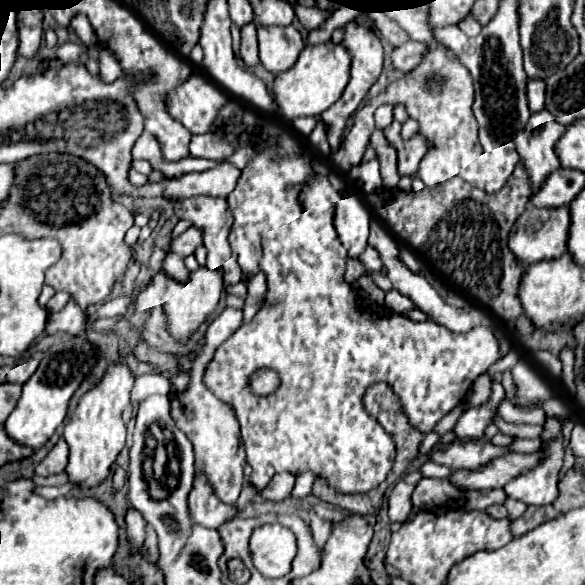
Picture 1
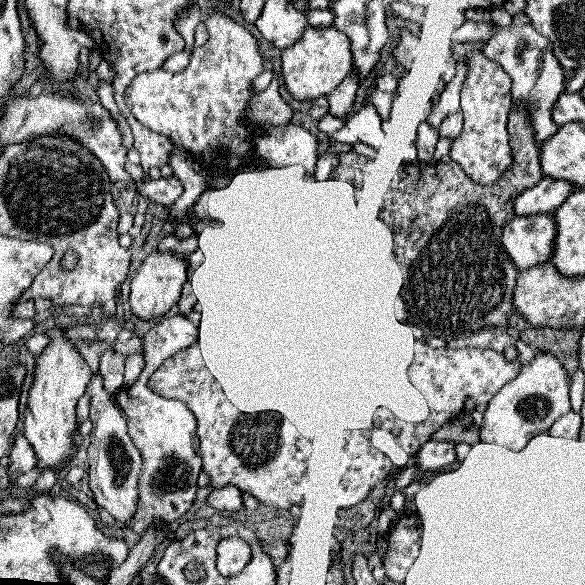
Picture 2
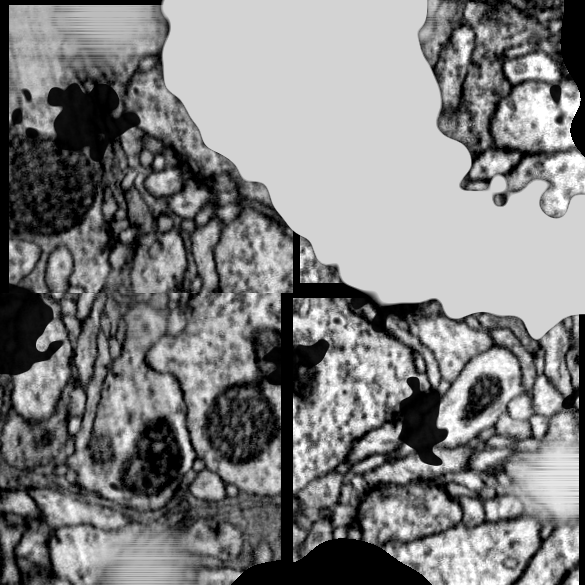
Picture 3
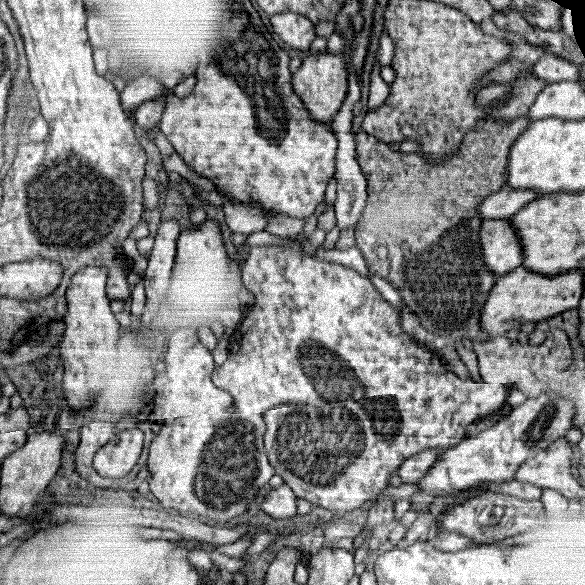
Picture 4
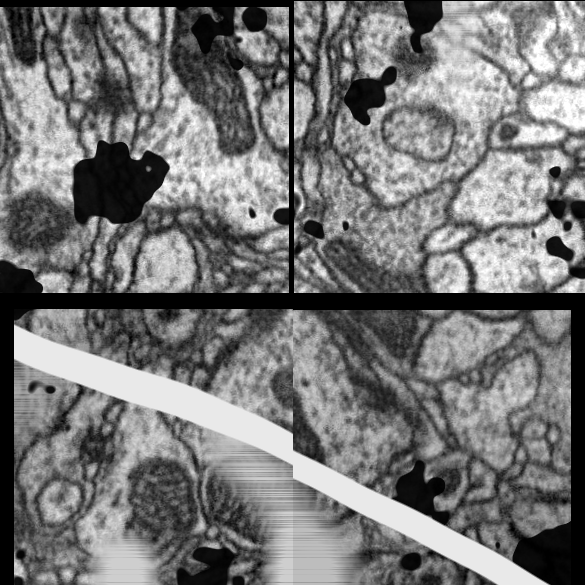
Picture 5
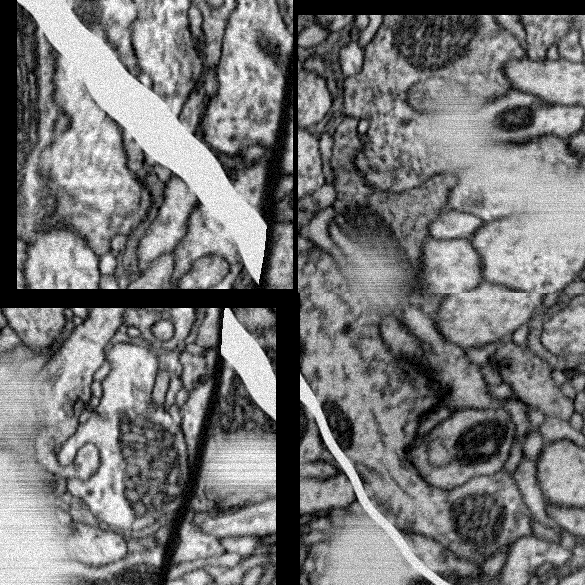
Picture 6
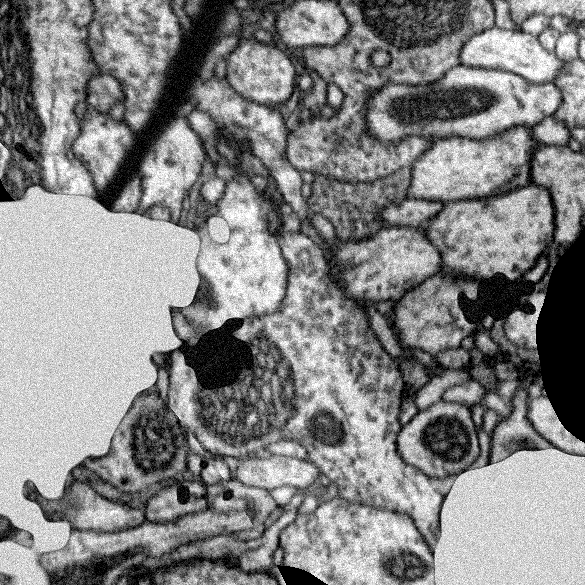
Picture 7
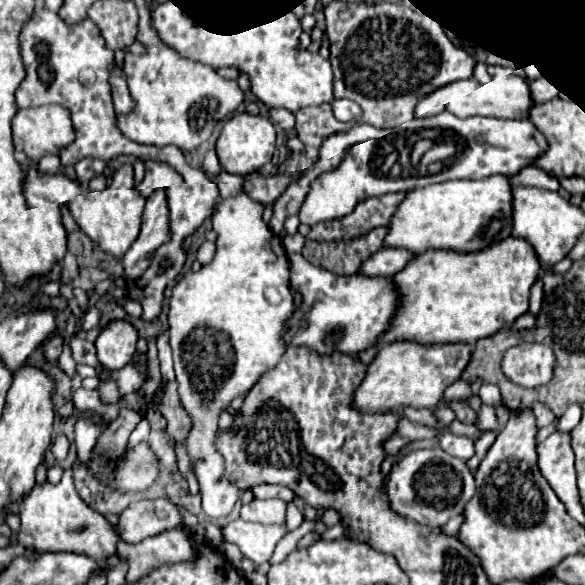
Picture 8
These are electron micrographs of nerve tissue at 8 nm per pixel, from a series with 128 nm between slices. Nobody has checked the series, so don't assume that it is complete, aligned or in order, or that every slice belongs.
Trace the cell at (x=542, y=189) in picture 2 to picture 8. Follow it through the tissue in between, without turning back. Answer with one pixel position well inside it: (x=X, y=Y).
(x=385, y=263)

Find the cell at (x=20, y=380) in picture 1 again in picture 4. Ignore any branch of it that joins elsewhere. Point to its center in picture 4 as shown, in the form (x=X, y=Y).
(x=16, y=422)

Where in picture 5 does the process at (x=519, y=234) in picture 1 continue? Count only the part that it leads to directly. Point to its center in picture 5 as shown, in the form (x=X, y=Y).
(x=447, y=278)

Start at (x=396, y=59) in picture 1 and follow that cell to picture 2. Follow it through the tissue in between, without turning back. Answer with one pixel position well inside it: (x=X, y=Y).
(x=471, y=32)

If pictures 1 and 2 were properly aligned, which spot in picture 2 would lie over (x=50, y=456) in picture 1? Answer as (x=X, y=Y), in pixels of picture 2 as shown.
(x=12, y=464)

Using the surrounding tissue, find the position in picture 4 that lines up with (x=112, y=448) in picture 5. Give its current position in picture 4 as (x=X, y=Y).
(x=147, y=393)

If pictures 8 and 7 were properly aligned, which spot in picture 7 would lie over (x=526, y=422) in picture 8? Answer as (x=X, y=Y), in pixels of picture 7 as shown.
(x=530, y=376)

